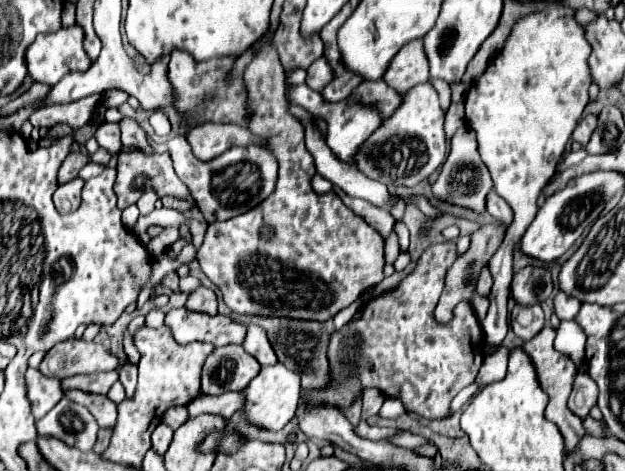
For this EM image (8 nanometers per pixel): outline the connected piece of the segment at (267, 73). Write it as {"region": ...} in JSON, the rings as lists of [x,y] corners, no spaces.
{"region":[[[272,35],[258,45],[252,63],[244,71],[244,81],[250,89],[250,107],[254,107],[254,119],[250,119],[248,129],[268,139],[266,147],[278,159],[278,183],[274,193],[254,207],[254,211],[230,221],[210,223],[196,259],[200,257],[202,273],[222,291],[224,303],[234,313],[328,321],[338,311],[352,305],[366,289],[376,287],[385,278],[382,253],[385,239],[362,217],[352,213],[334,193],[316,195],[312,191],[311,179],[316,174],[314,160],[306,151],[303,126],[288,111],[284,97],[284,69],[272,43]]]}

